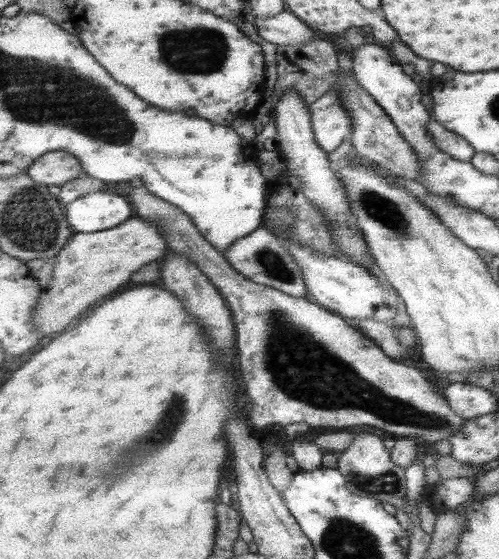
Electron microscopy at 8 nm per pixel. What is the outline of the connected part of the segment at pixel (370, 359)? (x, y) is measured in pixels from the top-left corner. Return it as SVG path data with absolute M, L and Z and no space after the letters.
M128 182L114 184L114 192L126 192L134 200L132 206L138 216L147 218L160 230L169 248L174 252L188 255L203 270L204 276L220 289L227 298L232 314L236 314L236 332L240 334L240 368L244 374L248 396L252 398L252 422L258 428L270 424L281 425L305 423L314 428L348 428L370 426L392 433L395 438L414 437L428 442L449 440L455 432L463 429L470 419L456 414L449 405L445 394L434 383L426 380L420 369L412 363L398 362L388 356L364 333L346 324L336 312L309 300L296 298L272 286L265 286L245 278L236 270L211 242L199 231L197 224L182 209L165 202L150 190L132 188Z

